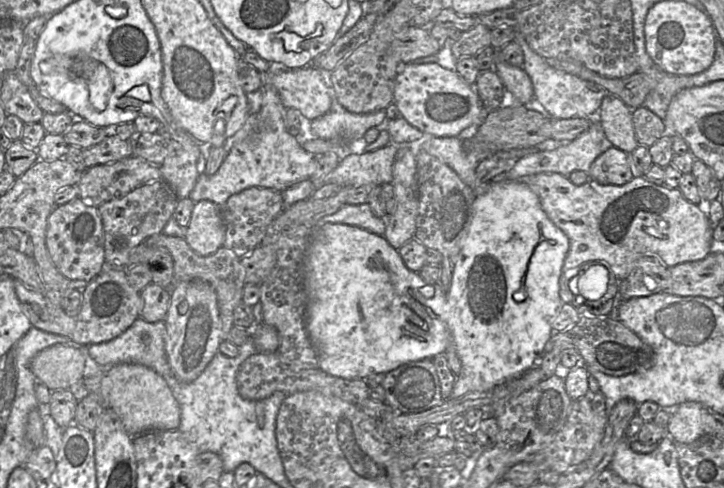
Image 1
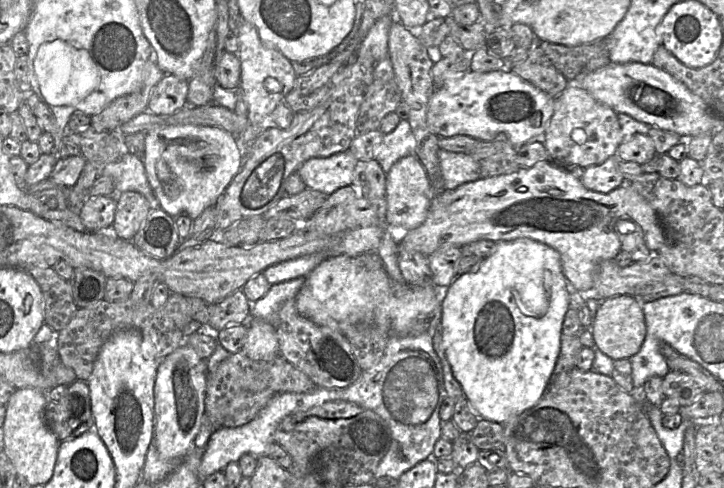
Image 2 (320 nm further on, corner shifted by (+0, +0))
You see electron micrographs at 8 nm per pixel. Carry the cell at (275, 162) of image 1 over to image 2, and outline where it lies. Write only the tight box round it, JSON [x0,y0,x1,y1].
[296,150,357,195]

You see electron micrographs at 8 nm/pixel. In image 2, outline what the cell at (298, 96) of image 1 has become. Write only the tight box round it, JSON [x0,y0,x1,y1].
[236,19,298,163]

